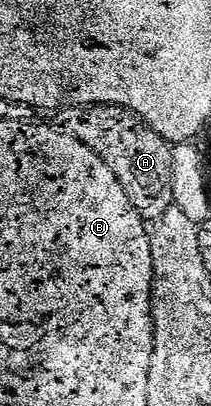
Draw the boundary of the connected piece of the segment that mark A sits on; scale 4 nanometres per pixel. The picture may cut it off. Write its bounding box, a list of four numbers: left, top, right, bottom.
[53,104,174,222]

